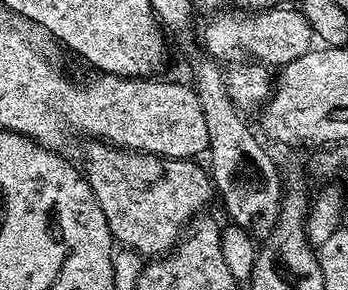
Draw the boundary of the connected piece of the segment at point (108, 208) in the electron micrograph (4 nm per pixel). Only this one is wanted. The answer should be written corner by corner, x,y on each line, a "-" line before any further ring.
89,140
84,143
85,146
85,166
83,173
85,179
89,181
90,188
95,192
95,200
99,200
99,208
103,208
103,216
107,216
107,228
112,232
114,239
125,246
130,246
133,250
138,250
145,256
160,256
169,253
174,246
182,240
183,231
189,226
195,218
202,213
201,210
209,202
209,197
214,197
215,187
211,181
211,175
204,165
196,166
196,161
187,158
160,158
157,154
143,154
139,150
123,150
119,146
110,146
108,142
100,140

